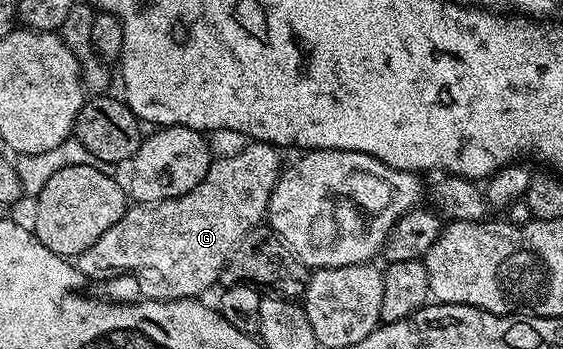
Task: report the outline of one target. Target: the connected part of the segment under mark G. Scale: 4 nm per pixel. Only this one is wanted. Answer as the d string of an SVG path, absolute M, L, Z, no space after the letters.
M254 141L246 144L240 151L235 151L232 155L227 155L224 159L216 158L212 162L209 173L205 173L205 177L201 181L201 185L197 185L193 189L189 189L189 193L185 193L176 199L166 199L160 203L148 203L146 205L131 205L121 217L121 221L117 225L109 225L109 229L105 229L105 233L101 233L101 237L97 237L97 241L93 241L93 245L89 245L87 251L83 251L77 256L77 266L81 274L88 280L99 279L102 275L132 275L135 283L139 286L139 295L144 299L194 299L202 296L202 291L207 291L216 282L220 282L223 269L227 265L227 260L231 257L237 244L264 222L267 214L267 206L269 205L269 197L275 188L275 182L278 181L281 174L281 166L279 167L280 152L272 147L270 143L257 143Z

